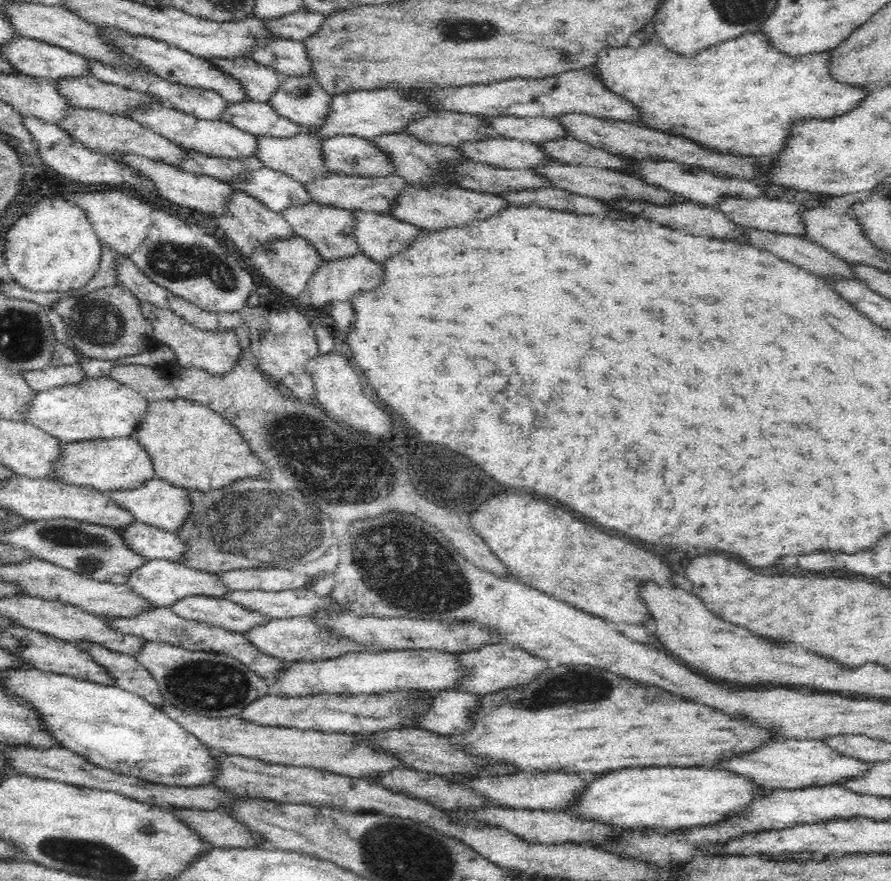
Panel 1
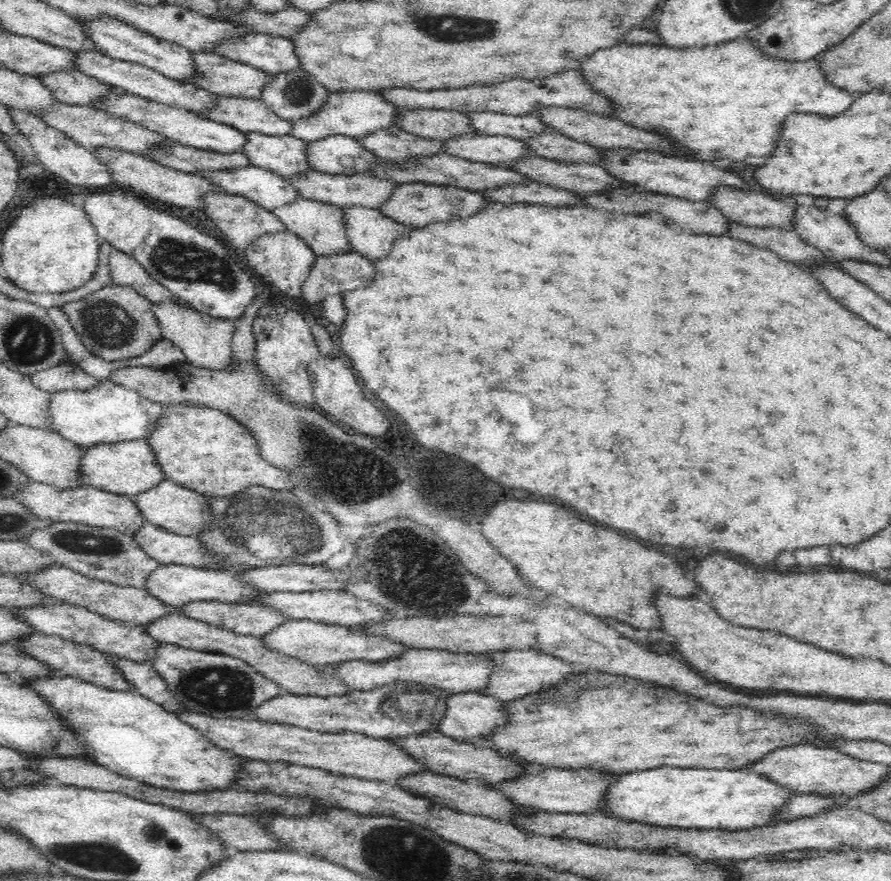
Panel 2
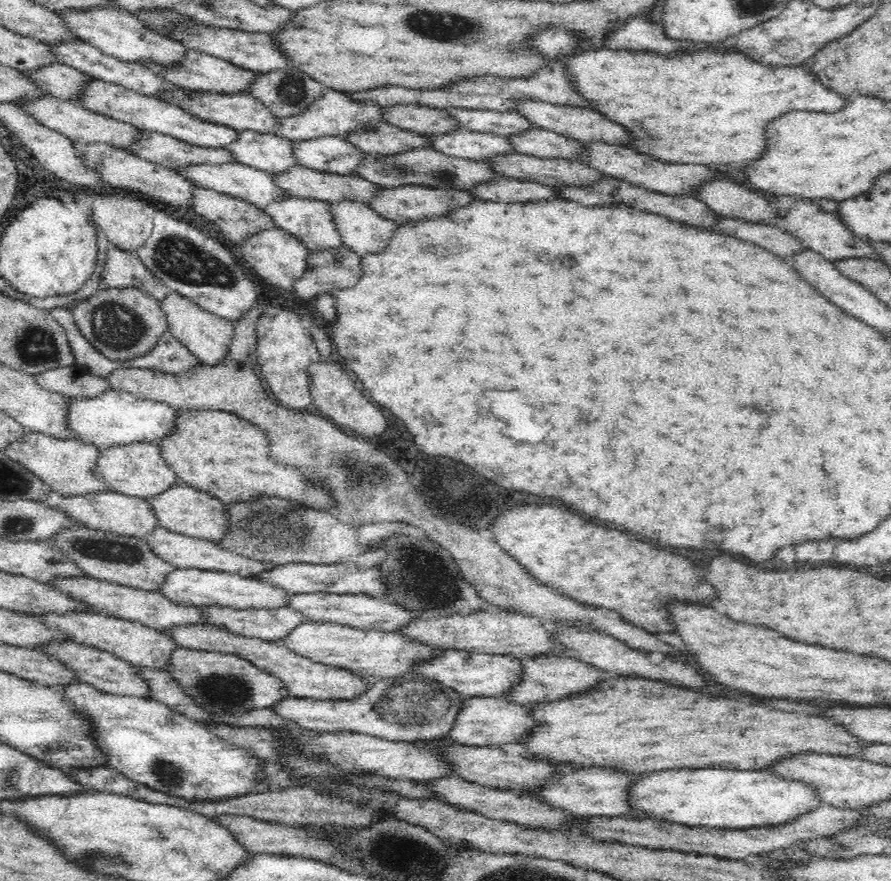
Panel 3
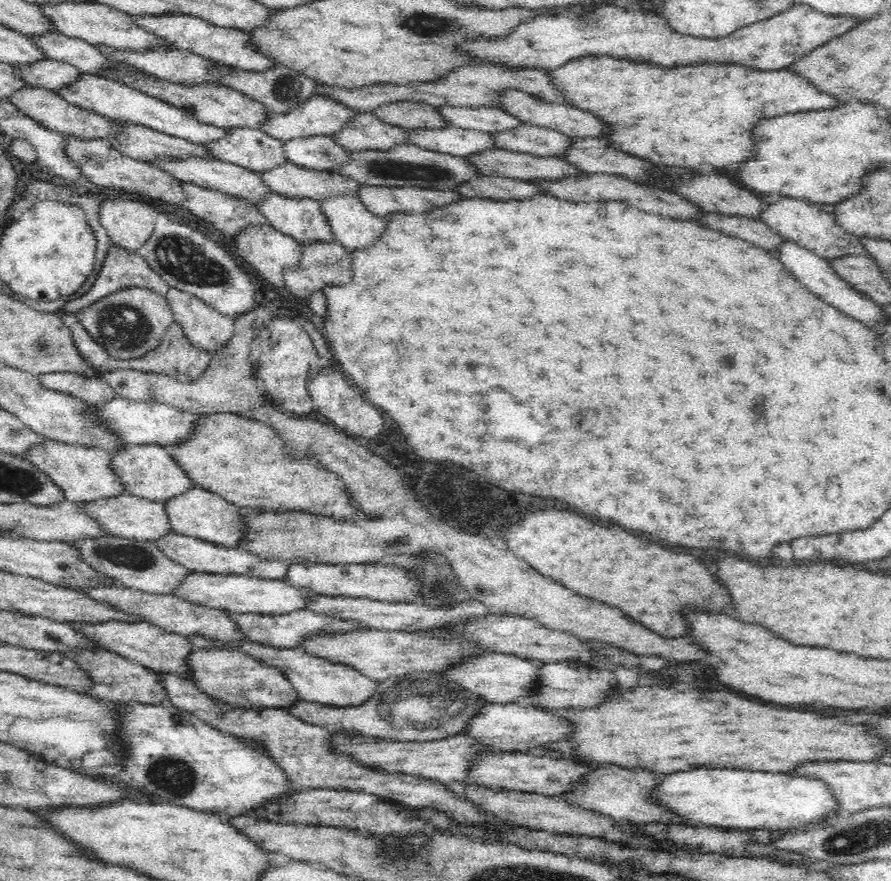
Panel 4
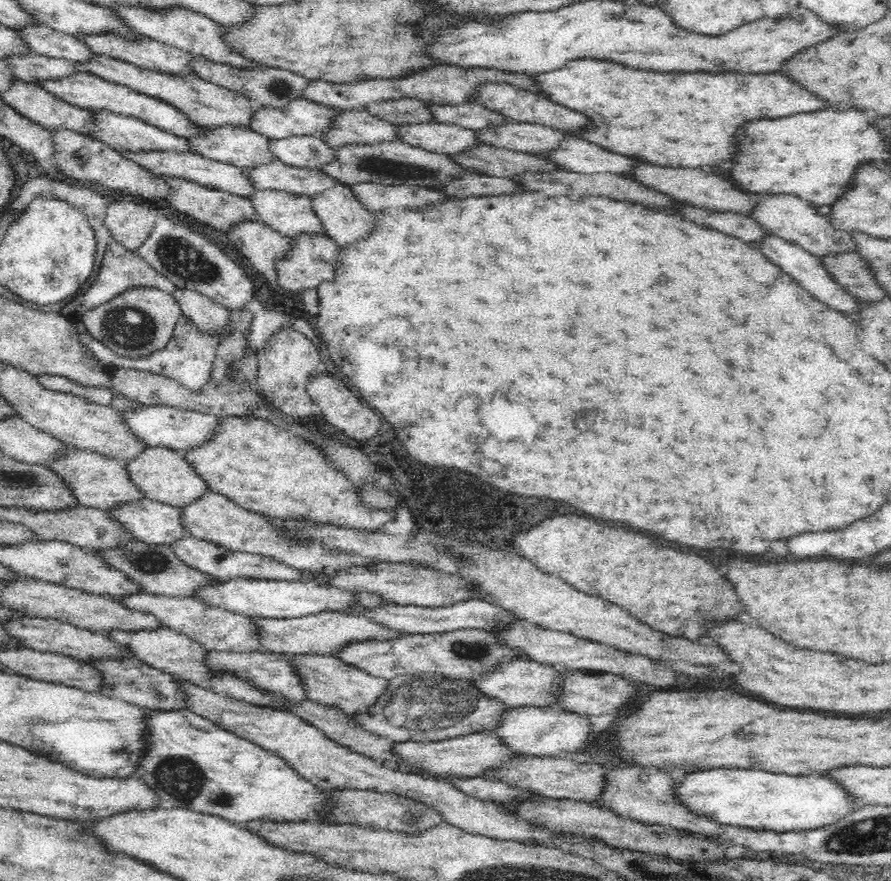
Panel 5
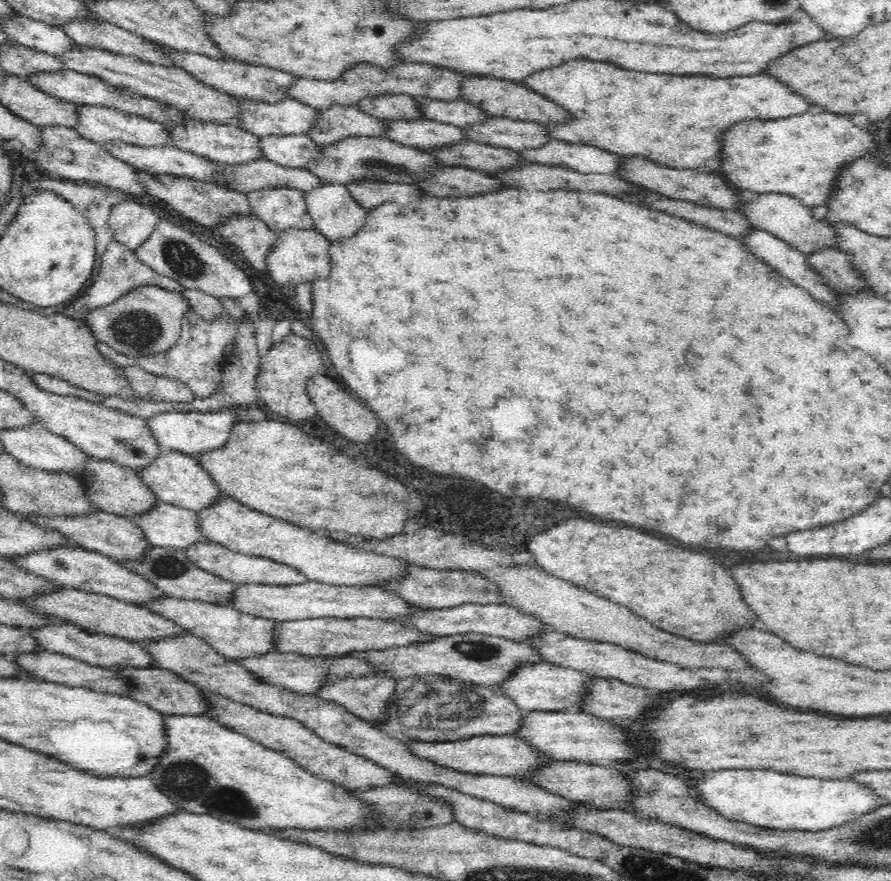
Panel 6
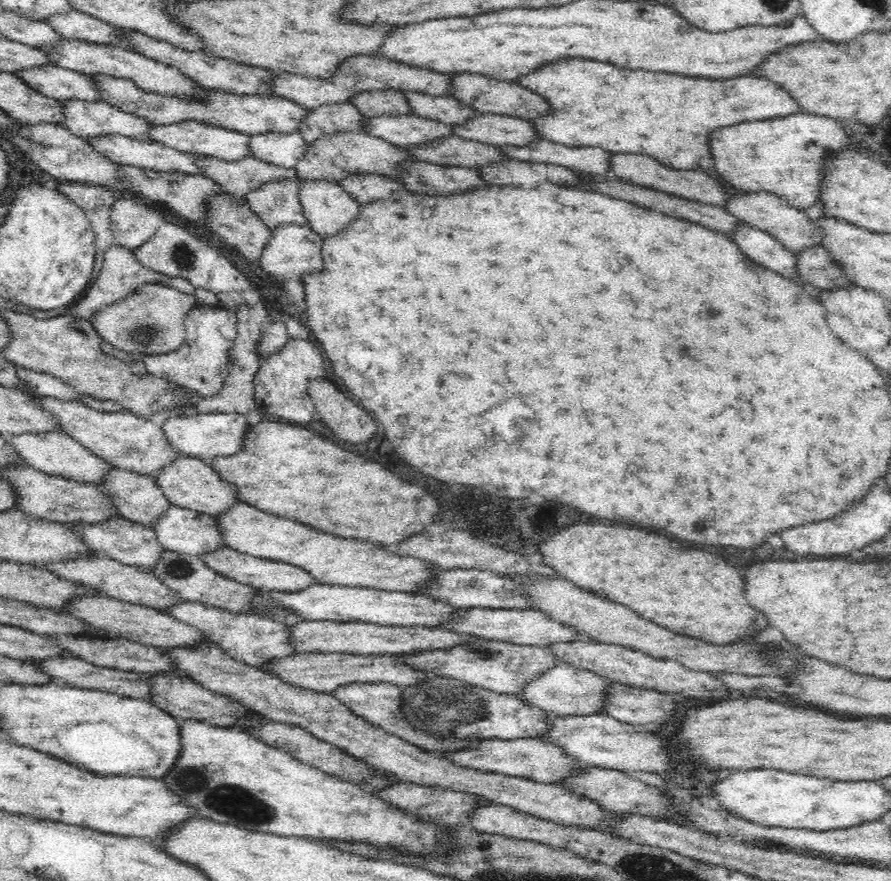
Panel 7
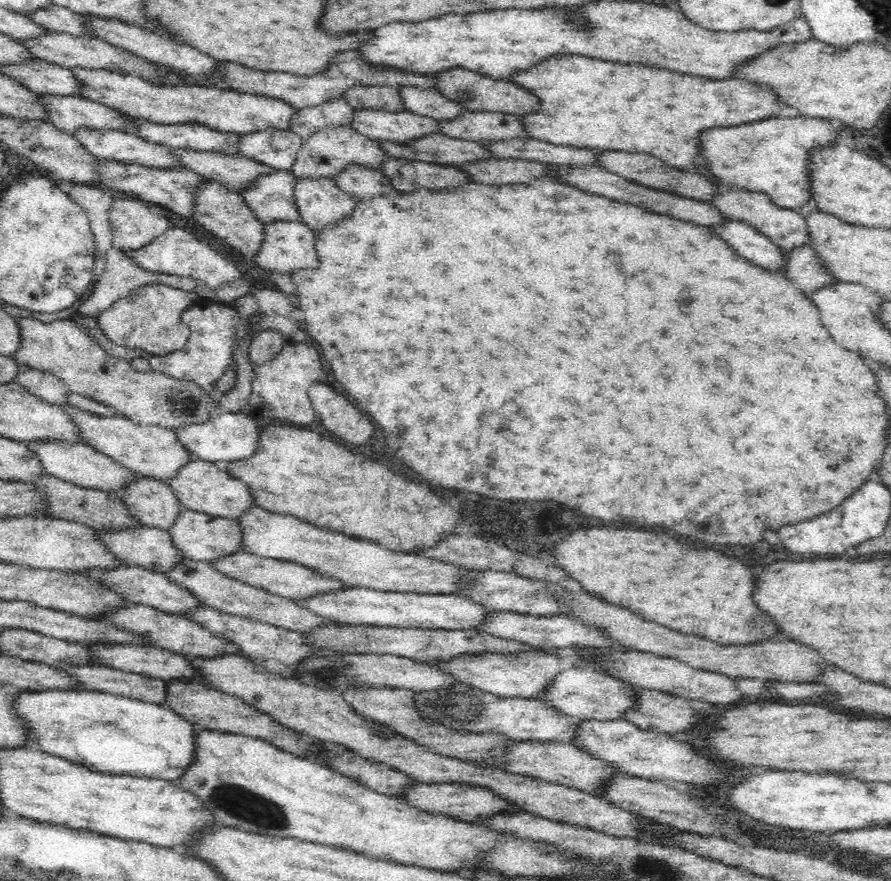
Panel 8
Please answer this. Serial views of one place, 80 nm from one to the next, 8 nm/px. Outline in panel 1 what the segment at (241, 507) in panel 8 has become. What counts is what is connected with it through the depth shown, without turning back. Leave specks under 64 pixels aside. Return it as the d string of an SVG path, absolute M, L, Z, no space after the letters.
M136 437L64 444L65 455L56 466L56 477L64 483L84 485L103 493L136 490L156 478L154 461Z

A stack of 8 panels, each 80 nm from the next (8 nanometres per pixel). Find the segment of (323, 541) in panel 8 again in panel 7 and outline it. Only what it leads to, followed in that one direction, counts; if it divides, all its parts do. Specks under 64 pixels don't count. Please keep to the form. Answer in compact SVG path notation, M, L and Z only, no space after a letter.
M241 502L219 518L227 547L255 557L287 562L307 570L318 583L414 593L427 590L442 568L423 558L404 556L364 540L333 535L295 519L282 518Z

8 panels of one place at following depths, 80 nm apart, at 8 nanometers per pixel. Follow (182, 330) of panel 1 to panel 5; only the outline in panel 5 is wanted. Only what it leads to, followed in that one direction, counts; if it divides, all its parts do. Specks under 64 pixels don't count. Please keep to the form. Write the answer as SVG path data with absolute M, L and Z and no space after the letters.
M176 289L172 295L180 301L182 314L194 319L200 331L230 329L229 310L206 295L190 289Z

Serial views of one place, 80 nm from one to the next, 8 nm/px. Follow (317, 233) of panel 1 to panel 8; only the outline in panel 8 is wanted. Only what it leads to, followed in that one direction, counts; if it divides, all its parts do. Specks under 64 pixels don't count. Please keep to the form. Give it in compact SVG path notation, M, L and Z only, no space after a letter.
M291 170L260 174L240 193L261 223L298 221L299 212L293 195L294 181Z

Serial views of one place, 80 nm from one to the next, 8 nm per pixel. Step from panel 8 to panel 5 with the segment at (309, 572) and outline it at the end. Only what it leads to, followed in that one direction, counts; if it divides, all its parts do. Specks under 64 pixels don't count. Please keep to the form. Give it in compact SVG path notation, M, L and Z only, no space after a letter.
M188 536L182 538L180 542L175 545L169 545L174 553L178 554L180 559L184 560L186 565L199 570L203 573L212 575L215 579L220 580L234 580L234 578L256 579L257 581L303 581L304 576L296 568L286 566L282 562L278 562L271 557L260 556L259 554L248 554L244 551L238 552L228 550L219 544L199 539L198 537Z

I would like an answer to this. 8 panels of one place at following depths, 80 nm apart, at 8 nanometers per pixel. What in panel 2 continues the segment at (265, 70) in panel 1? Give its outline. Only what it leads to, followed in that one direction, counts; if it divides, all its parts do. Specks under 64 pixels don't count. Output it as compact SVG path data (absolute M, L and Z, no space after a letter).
M208 51L192 52L192 60L195 75L191 83L218 97L260 99L263 84L271 79L271 75L253 66Z

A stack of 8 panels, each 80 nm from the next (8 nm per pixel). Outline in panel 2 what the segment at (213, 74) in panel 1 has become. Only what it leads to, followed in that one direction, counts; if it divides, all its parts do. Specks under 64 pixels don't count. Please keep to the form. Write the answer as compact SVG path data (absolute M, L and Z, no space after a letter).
M100 15L95 19L76 18L84 35L92 41L93 46L106 56L116 60L143 64L171 79L190 82L195 75L193 72L192 52L176 42L156 38L152 34L137 28L134 24L116 17L116 15Z

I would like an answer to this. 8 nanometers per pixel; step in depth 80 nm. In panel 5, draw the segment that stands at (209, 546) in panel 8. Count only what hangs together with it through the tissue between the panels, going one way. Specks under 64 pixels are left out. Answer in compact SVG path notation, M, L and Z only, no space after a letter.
M144 498L142 502L129 502L124 507L108 511L132 531L136 540L149 545L175 545L191 536L185 523L182 507L163 504Z

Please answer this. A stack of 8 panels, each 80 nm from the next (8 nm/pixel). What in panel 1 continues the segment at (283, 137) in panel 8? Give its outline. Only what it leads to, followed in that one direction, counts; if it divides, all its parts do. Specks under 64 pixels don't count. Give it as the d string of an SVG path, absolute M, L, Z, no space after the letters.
M340 135L324 139L320 152L328 174L383 177L396 172L389 158L371 140L359 136Z

